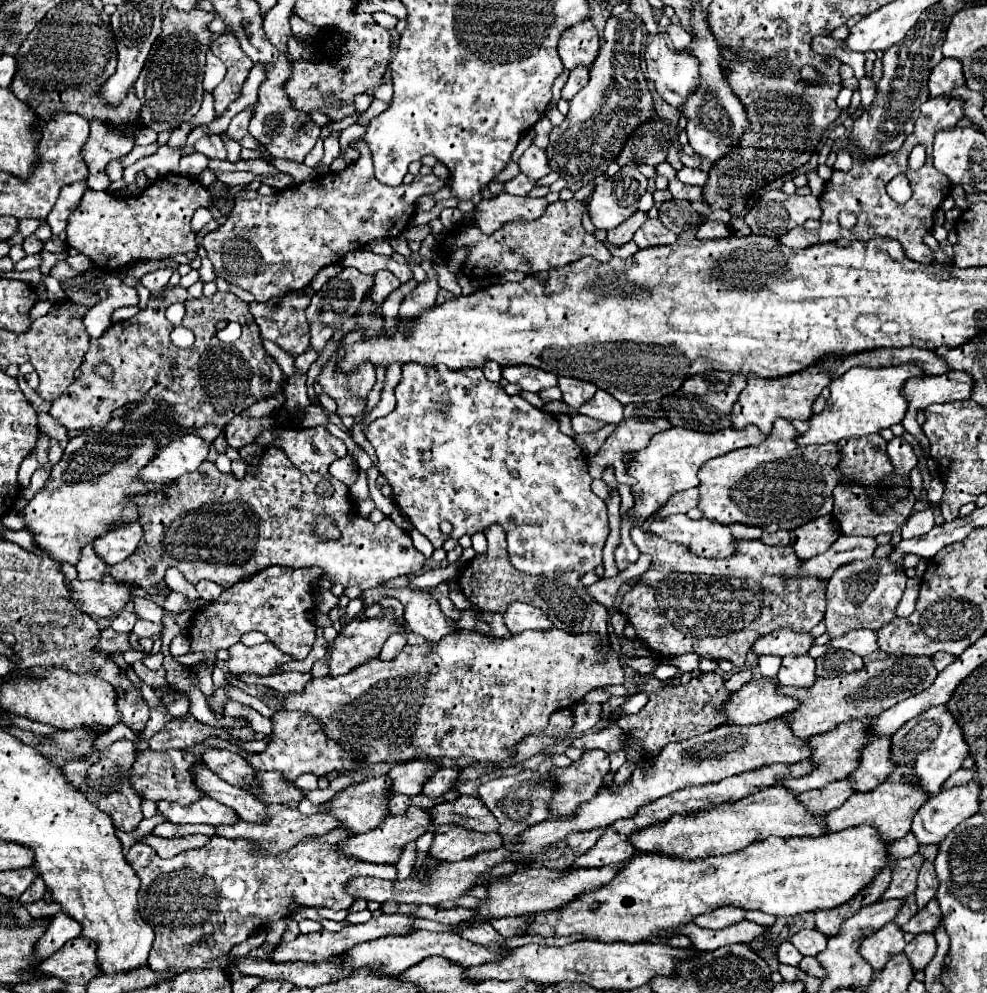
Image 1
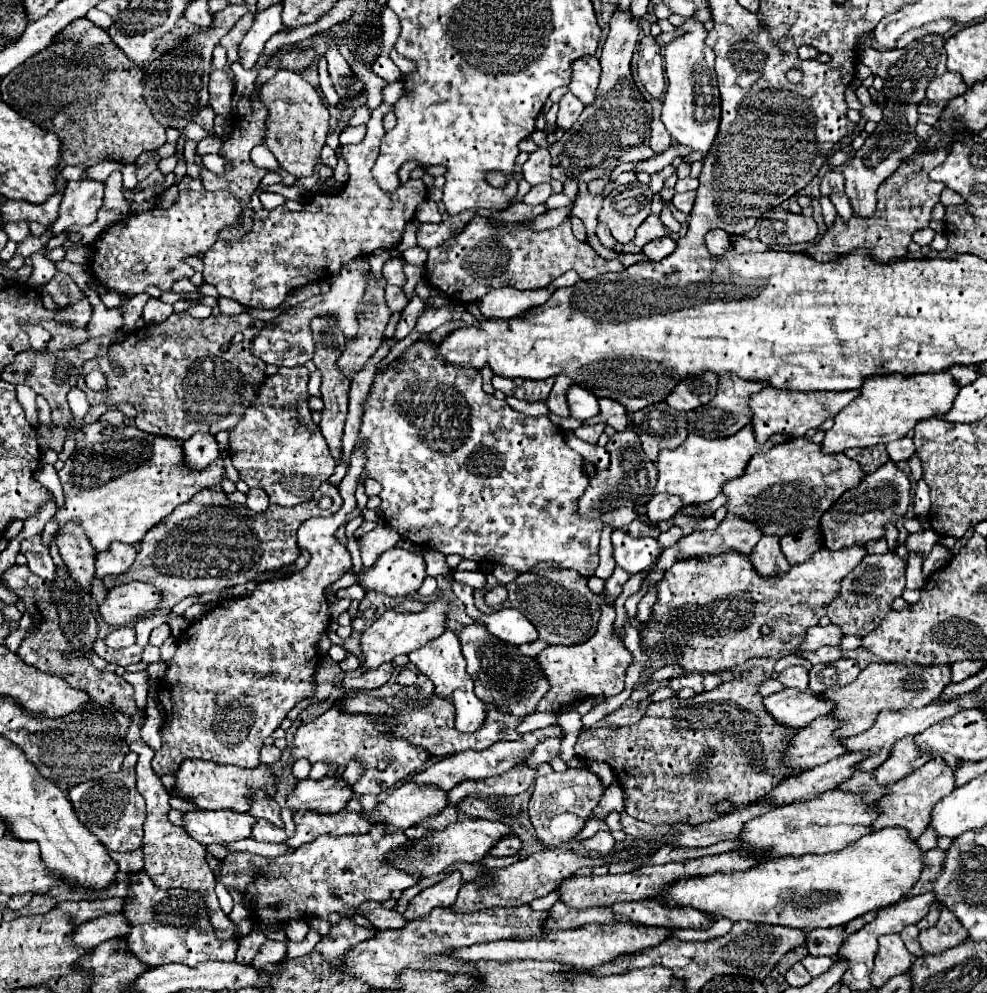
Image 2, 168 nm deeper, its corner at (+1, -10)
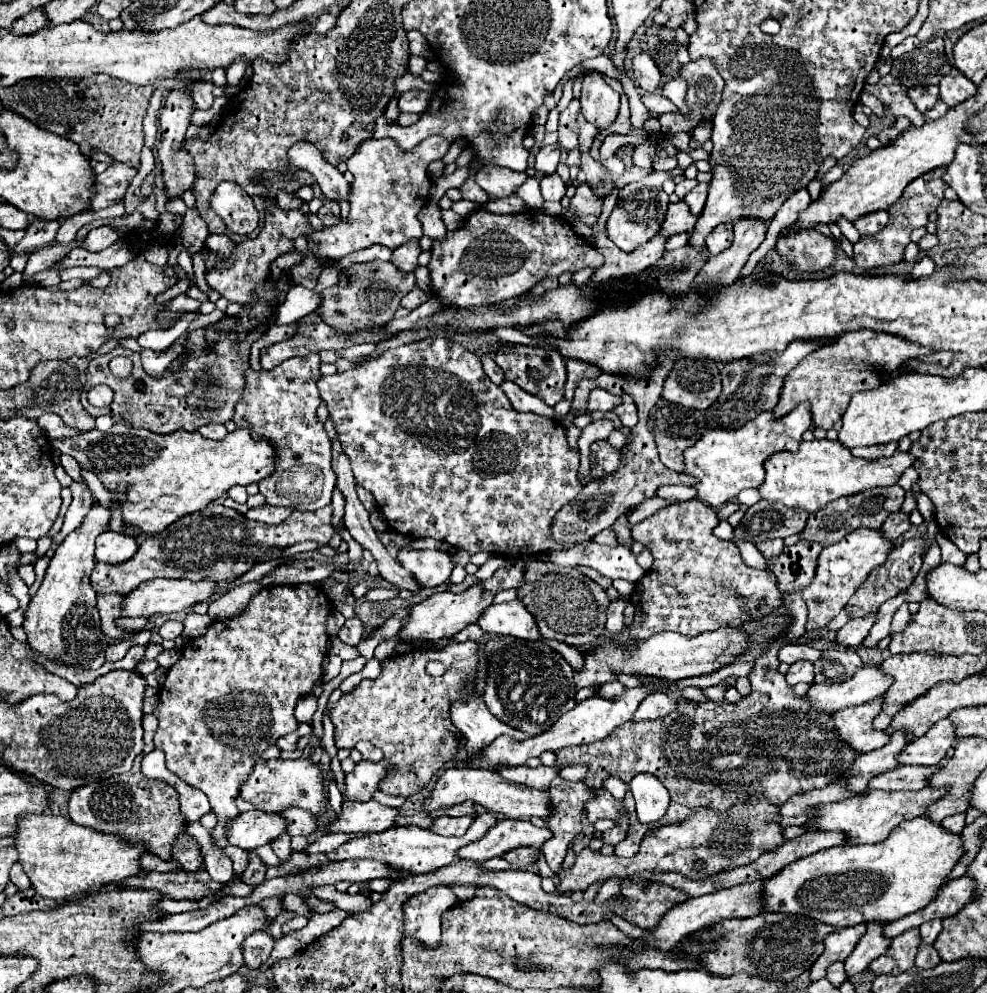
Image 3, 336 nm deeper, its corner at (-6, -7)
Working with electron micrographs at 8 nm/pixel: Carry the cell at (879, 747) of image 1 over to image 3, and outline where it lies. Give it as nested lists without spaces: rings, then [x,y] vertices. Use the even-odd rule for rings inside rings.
[[[941,719],[923,737],[913,741],[897,759],[901,765],[939,765],[939,761],[955,745],[955,739],[957,733],[953,729],[953,723],[949,719]]]

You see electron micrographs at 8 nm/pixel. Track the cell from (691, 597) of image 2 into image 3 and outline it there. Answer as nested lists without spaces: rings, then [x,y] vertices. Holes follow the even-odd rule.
[[[855,529],[853,533],[849,533],[849,537],[843,537],[839,543],[825,547],[819,555],[819,565],[813,583],[801,591],[809,609],[805,629],[817,631],[827,627],[829,621],[847,605],[849,597],[857,591],[857,587],[869,577],[869,573],[887,561],[889,551],[893,547],[895,543],[885,541],[881,529]]]

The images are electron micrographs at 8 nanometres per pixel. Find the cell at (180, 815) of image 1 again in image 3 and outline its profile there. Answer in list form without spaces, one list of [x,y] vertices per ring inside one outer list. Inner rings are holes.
[[[253,809],[249,813],[239,813],[233,821],[227,823],[229,845],[241,847],[245,851],[257,849],[281,837],[287,831],[285,819],[279,813],[267,813]]]

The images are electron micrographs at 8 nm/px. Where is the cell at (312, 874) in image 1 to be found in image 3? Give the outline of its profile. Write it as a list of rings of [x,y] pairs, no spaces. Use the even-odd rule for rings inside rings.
[[[483,813],[479,815],[473,825],[467,829],[465,835],[461,837],[443,837],[433,833],[431,829],[421,829],[421,827],[391,827],[383,833],[369,833],[361,839],[353,839],[345,845],[341,845],[337,851],[327,853],[331,861],[337,859],[355,859],[355,857],[373,857],[373,859],[385,859],[389,867],[399,869],[399,871],[409,871],[411,875],[421,875],[421,873],[433,873],[445,865],[453,865],[453,861],[459,861],[457,849],[463,845],[469,845],[477,839],[481,839],[499,819],[493,817],[493,813]]]

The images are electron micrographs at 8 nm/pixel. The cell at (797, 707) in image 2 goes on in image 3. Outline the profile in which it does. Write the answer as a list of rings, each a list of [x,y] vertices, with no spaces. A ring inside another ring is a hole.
[[[863,665],[859,673],[855,673],[847,681],[813,685],[807,693],[807,699],[819,711],[835,713],[839,709],[855,707],[869,699],[881,697],[891,683],[893,683],[893,677],[883,673],[879,665]]]

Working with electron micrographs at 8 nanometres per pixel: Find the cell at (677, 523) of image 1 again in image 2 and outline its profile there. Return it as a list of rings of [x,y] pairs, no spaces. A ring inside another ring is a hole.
[[[624,530],[612,532],[612,544],[614,544],[616,566],[624,568],[630,574],[638,574],[646,570],[664,552],[664,548],[656,538],[652,536],[632,538],[626,536]]]

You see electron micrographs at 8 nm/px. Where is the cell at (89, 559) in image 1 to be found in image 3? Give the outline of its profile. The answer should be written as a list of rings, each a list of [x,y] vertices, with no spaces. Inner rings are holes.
[[[73,481],[71,483],[71,495],[73,495],[73,501],[65,513],[65,523],[63,523],[63,529],[53,537],[53,541],[59,545],[67,533],[71,533],[73,529],[77,529],[83,521],[83,517],[89,513],[91,505],[93,505],[93,495],[89,491],[89,487],[83,483],[83,481]]]

